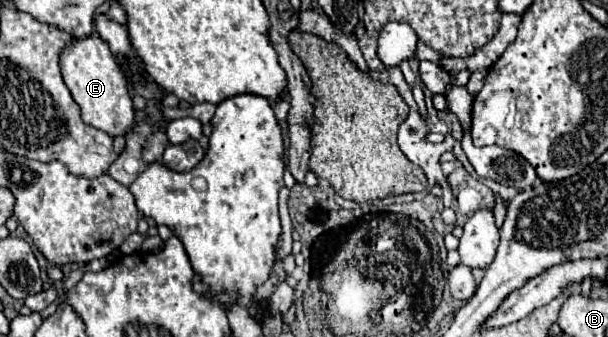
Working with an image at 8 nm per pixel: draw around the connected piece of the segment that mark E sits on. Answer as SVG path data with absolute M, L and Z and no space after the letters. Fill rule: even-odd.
M91 35L89 39L83 41L73 39L73 45L63 51L59 65L65 85L69 87L77 105L81 107L83 123L107 133L109 137L127 135L135 123L133 101L127 91L127 79L119 63L113 59L109 45L97 35Z

